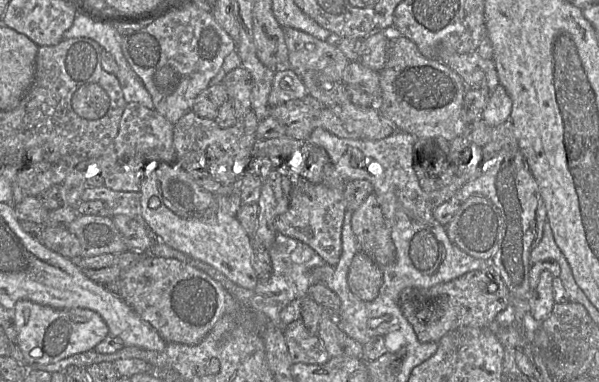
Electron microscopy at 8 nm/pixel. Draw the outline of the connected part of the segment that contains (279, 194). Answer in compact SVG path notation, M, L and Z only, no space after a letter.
M268 156L252 158L250 172L255 173L261 179L261 194L257 203L259 213L253 241L269 250L275 243L277 235L275 221L288 210L292 184L287 176L278 171L278 167L287 158Z

